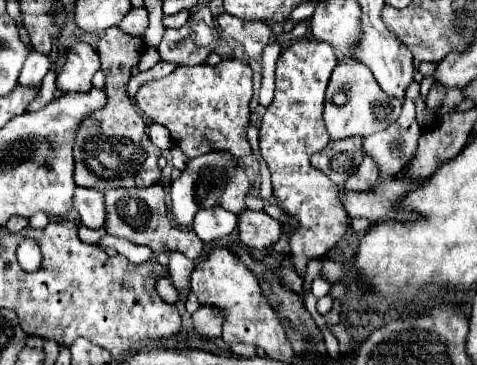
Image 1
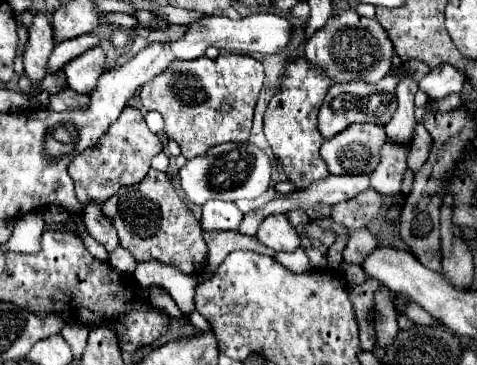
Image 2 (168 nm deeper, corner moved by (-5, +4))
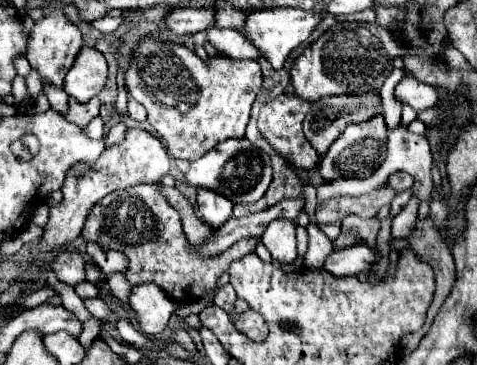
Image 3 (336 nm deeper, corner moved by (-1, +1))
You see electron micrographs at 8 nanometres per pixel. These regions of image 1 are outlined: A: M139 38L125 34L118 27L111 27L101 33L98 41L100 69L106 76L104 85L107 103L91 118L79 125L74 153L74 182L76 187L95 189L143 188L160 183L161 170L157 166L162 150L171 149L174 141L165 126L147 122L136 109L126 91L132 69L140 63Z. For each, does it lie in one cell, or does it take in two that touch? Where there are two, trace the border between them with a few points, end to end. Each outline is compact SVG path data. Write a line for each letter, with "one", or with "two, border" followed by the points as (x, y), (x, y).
A: two, border (148, 122), (146, 134), (161, 151)

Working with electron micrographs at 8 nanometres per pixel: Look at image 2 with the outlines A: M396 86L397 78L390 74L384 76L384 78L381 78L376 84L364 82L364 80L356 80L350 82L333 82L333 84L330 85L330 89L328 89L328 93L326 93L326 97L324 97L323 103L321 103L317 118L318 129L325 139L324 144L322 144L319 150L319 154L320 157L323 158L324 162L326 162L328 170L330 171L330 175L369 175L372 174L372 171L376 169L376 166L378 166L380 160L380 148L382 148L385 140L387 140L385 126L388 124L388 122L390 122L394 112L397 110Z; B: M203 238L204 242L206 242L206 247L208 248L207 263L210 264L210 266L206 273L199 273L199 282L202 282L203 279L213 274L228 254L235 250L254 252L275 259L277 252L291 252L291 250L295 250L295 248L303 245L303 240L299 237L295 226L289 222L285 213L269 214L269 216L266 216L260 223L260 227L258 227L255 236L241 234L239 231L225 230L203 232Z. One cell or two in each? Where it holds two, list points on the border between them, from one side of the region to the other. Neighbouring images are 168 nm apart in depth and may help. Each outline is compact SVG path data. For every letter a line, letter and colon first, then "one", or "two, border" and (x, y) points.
A: two, border (384, 127), (371, 122), (354, 122), (325, 140)
B: two, border (254, 237), (265, 245), (276, 253)

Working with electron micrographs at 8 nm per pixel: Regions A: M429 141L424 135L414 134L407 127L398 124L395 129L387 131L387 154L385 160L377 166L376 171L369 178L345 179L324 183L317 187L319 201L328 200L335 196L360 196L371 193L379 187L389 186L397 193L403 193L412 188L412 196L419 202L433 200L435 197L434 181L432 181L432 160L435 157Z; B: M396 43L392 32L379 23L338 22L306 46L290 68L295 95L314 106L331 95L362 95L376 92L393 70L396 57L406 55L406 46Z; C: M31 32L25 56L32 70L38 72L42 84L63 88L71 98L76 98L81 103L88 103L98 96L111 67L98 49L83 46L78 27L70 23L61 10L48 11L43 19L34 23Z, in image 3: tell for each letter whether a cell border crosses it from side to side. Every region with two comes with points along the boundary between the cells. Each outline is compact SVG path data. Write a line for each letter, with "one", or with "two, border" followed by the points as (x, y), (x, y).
A: two, border (386, 185), (386, 180), (393, 173), (403, 172), (412, 178), (413, 183), (411, 187)
B: one
C: two, border (83, 46), (75, 55), (71, 66), (63, 78), (63, 88)

